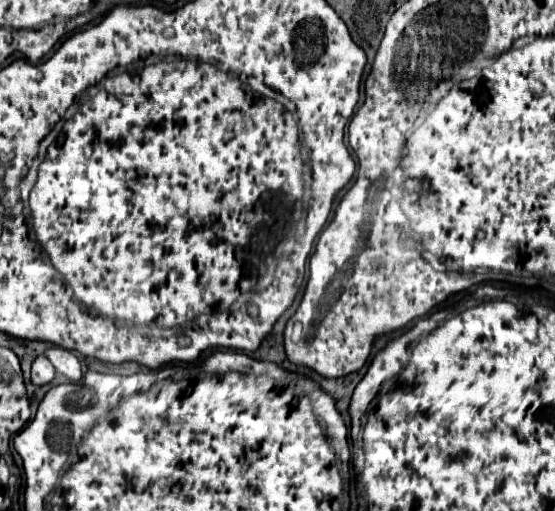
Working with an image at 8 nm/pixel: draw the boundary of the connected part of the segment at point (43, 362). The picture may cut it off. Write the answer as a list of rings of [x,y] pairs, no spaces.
[[[38,355],[32,363],[32,383],[34,385],[48,385],[52,379],[54,379],[54,367],[52,363],[44,357],[44,355]]]

